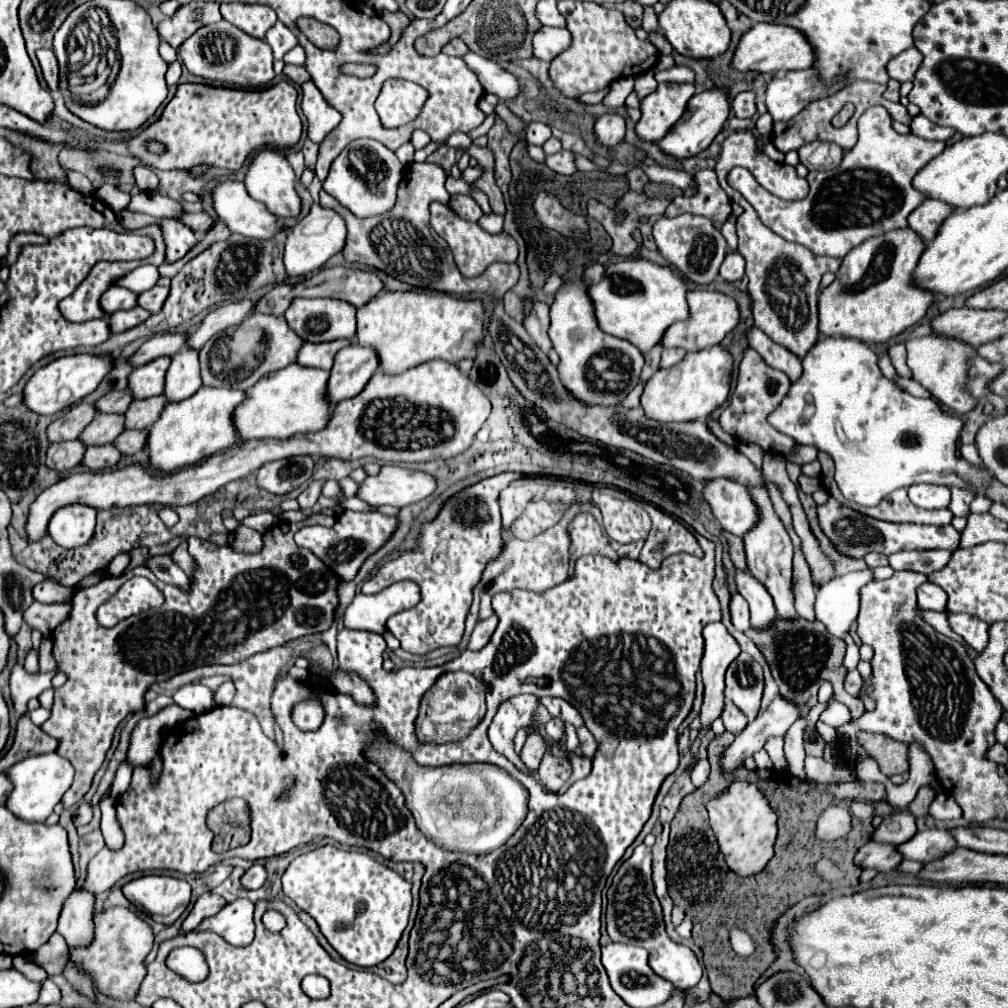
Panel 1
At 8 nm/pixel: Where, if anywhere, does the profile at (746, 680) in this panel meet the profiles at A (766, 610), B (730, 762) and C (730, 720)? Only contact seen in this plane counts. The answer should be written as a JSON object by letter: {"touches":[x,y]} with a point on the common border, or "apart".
{"A":"apart","B":{"touches":[756,716]},"C":{"touches":[738,708]}}

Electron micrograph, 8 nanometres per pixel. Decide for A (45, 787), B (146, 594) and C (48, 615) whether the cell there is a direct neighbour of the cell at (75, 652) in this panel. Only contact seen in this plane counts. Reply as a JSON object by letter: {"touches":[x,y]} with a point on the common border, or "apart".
{"A":{"touches":[73,769]},"B":{"touches":[133,614]},"C":{"touches":[62,621]}}

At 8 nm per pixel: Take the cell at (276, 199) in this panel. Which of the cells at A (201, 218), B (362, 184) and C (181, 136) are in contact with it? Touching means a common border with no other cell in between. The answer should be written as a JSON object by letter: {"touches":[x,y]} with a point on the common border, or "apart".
{"A":"apart","B":"apart","C":{"touches":[271,148]}}

